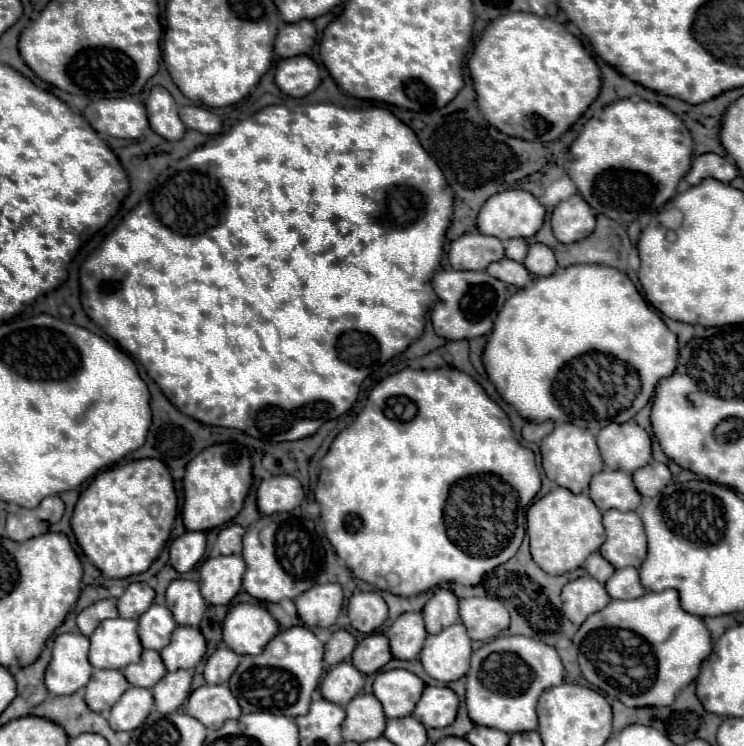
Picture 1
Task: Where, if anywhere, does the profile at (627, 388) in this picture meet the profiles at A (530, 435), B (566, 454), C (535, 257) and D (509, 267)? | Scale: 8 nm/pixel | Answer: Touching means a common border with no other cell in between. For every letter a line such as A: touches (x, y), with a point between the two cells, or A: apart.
A: touches (542, 421)
B: touches (565, 422)
C: touches (547, 275)
D: touches (524, 286)

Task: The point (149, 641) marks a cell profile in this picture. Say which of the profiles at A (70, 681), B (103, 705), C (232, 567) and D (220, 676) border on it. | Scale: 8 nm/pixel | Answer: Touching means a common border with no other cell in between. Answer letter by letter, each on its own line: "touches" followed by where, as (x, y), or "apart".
A: apart
B: apart
C: apart
D: apart

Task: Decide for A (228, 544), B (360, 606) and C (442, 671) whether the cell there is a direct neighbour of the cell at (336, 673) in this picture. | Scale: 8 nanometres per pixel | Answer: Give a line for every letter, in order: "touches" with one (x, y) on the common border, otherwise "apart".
A: apart
B: apart
C: apart

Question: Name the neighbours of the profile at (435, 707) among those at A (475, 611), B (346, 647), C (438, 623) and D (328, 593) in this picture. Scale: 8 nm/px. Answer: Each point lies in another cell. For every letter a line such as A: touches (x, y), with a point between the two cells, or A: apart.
A: apart
B: apart
C: apart
D: apart

